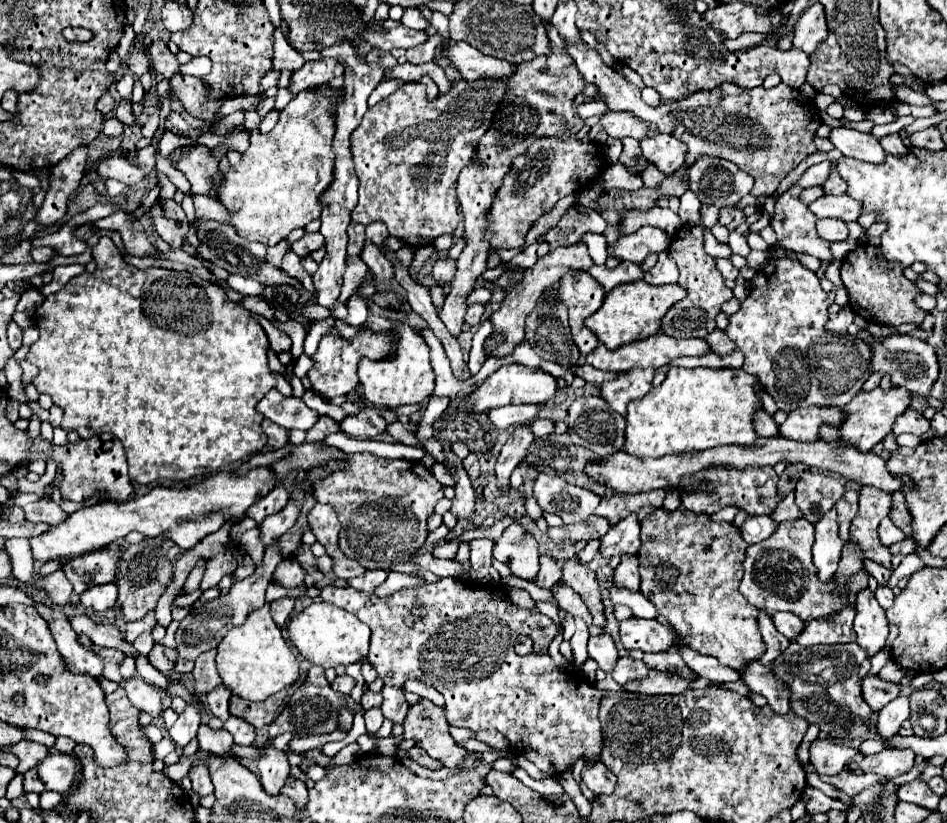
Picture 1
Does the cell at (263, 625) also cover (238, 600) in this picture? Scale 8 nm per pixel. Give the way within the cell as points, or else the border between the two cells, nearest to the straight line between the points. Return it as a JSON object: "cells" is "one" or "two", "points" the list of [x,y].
{"cells":"two","points":[[217,648],[220,641],[229,633],[229,630],[243,625],[248,615],[263,607],[265,603]]}

